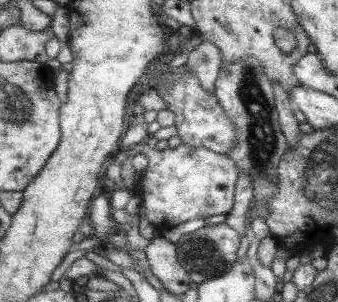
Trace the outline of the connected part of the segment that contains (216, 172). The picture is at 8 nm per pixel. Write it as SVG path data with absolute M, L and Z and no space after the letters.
M142 141L130 149L130 153L142 153L147 158L147 165L143 175L135 180L135 194L141 198L140 208L145 212L145 219L159 232L164 233L171 227L185 223L189 219L204 219L211 215L226 215L234 206L234 190L239 171L235 161L214 150L201 147L188 147L180 144L175 148L157 150L148 148Z

